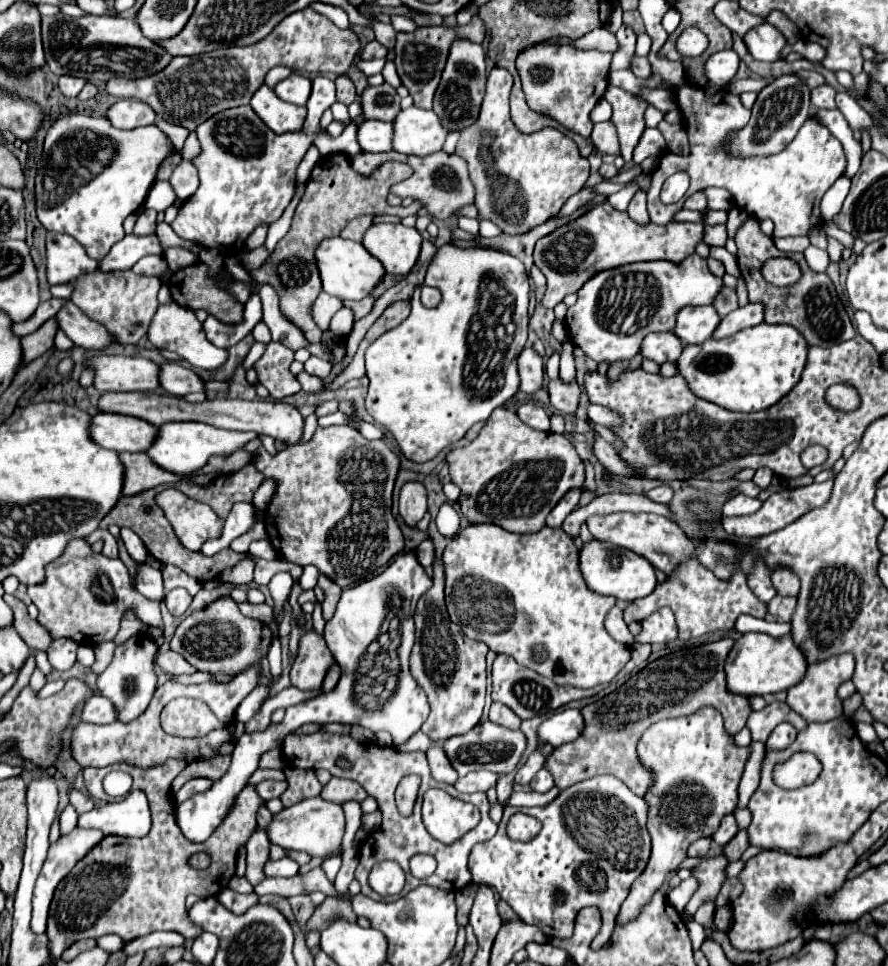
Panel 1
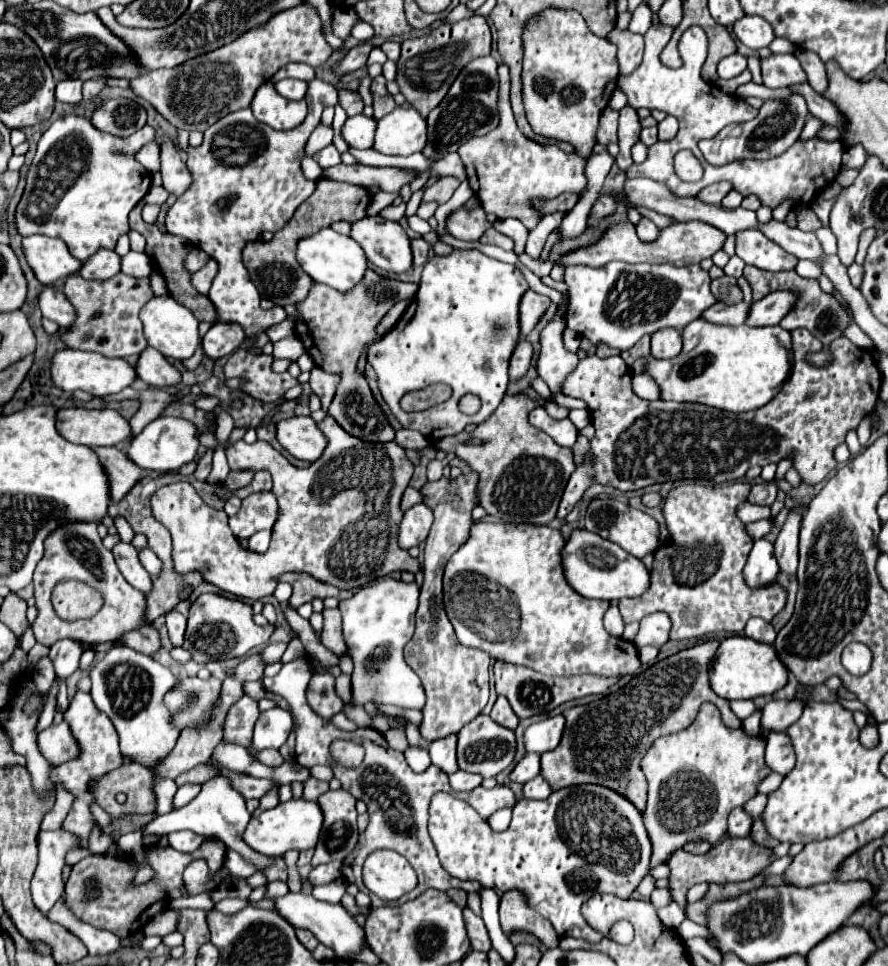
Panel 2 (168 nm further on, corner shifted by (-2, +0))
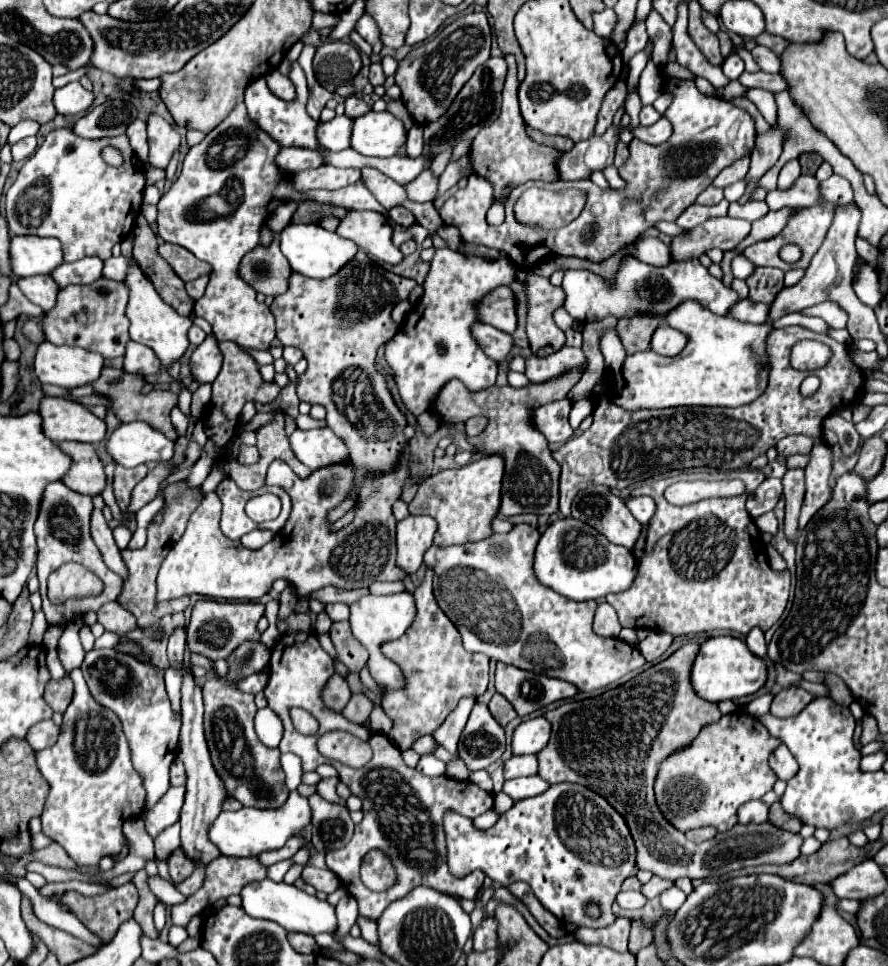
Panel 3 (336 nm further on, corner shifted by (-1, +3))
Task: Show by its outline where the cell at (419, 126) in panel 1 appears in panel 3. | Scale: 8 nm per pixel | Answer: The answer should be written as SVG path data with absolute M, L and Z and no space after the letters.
M367 112L355 120L351 148L365 156L395 156L407 142L405 124L389 112Z

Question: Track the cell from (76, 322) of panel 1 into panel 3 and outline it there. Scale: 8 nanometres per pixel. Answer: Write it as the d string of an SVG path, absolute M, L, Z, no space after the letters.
M29 276L17 280L17 286L21 292L37 306L41 306L45 312L53 310L57 304L57 292L59 286L51 276Z

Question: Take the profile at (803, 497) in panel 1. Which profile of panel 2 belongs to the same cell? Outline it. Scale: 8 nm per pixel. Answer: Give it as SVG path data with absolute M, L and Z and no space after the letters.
M768 519L768 521L756 521L756 523L750 523L750 525L746 525L746 527L748 527L748 533L750 533L752 539L760 539L760 537L766 537L766 535L770 533L772 525L774 525L774 521Z

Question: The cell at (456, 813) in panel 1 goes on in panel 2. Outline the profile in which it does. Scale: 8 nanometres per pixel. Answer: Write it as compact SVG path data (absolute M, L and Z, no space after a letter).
M576 785L576 787L558 789L544 801L518 799L516 805L512 807L512 823L502 833L492 831L490 825L472 807L468 807L468 803L448 793L436 793L430 803L428 831L436 845L442 867L452 877L462 881L476 879L482 885L500 889L500 891L508 891L508 889L524 891L532 903L532 909L536 909L542 917L546 917L554 925L558 935L580 937L590 943L600 943L600 939L605 936L623 944L632 941L634 930L630 922L618 921L607 935L603 935L594 931L592 927L588 927L588 923L584 921L580 913L584 899L588 899L590 895L586 891L600 891L600 893L630 897L630 893L648 875L648 869L650 869L652 845L650 845L646 827L642 823L642 815L630 801L626 801L616 791L610 791L600 785Z

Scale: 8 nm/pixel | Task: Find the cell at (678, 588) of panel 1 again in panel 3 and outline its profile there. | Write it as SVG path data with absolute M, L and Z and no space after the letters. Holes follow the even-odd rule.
M717 470L709 474L681 474L673 478L653 477L643 482L643 485L635 487L631 494L651 496L657 504L657 512L649 522L647 546L645 554L639 558L639 572L635 584L623 594L619 592L605 598L617 610L623 628L635 628L635 622L637 624L647 622L671 636L701 634L711 630L731 630L745 636L753 626L769 630L781 618L789 598L789 580L791 580L789 570L777 572L769 566L761 532L755 526L749 512L745 510L747 496L753 494L763 480L765 474L761 470ZM733 478L739 478L745 484L745 494L731 498L701 500L689 506L673 506L663 496L663 490L679 480L733 480Z

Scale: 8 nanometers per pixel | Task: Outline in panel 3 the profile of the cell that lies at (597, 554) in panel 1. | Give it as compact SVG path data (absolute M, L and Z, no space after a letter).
M563 518L553 522L541 536L535 552L535 572L541 584L547 584L571 600L599 600L607 594L625 592L637 578L637 560L631 550L611 544L589 524Z

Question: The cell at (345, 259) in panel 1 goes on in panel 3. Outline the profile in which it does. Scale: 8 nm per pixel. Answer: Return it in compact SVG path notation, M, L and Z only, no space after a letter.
M289 224L281 232L281 252L289 260L293 272L299 272L309 278L323 280L335 276L345 264L349 264L355 258L357 250L357 244L339 236L337 232L325 230L319 224Z

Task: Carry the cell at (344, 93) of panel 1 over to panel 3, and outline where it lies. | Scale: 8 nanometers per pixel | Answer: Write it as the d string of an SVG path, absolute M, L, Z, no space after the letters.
M349 96L349 98L345 100L345 114L347 114L347 116L357 118L357 116L367 114L369 110L371 110L371 108L369 108L359 96Z

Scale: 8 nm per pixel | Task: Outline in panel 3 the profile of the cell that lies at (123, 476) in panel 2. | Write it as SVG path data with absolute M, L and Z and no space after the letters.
M61 442L59 446L73 458L71 472L67 472L67 478L63 478L63 482L79 494L101 494L107 486L107 476L95 446L85 442Z

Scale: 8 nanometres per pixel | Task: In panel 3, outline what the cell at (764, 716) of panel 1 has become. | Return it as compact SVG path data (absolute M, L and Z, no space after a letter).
M803 688L783 690L783 692L779 692L779 694L773 698L771 714L777 716L777 718L795 716L795 714L799 714L799 712L809 704L809 700L813 700L813 696L811 696L807 690L803 690Z

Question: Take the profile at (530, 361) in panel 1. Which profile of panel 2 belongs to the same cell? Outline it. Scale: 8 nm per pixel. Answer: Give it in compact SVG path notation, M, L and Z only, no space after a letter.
M520 337L520 343L516 343L510 359L510 381L518 381L526 375L528 367L532 363L532 345Z

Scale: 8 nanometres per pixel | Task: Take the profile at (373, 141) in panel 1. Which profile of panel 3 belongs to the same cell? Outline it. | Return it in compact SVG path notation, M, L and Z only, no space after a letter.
M335 116L327 124L319 124L319 142L325 148L331 148L333 152L351 148L351 132L353 132L353 120L349 116Z

